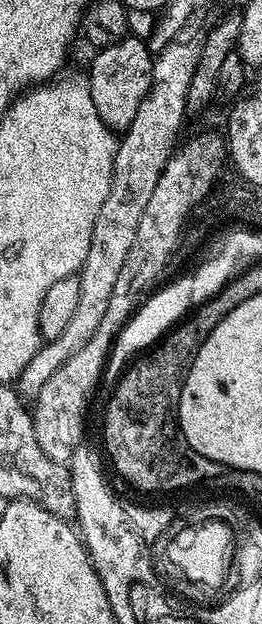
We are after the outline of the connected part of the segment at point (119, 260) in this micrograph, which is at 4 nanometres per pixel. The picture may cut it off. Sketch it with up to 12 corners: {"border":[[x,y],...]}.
{"border":[[180,38],[118,137],[113,178],[78,270],[77,310],[21,370],[41,386],[105,318],[141,213],[189,116],[199,44]]}

